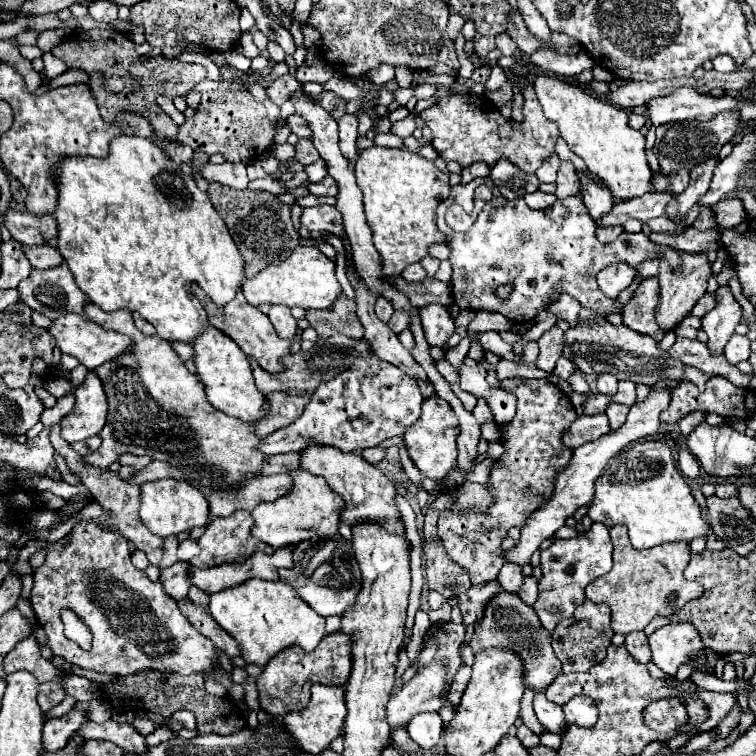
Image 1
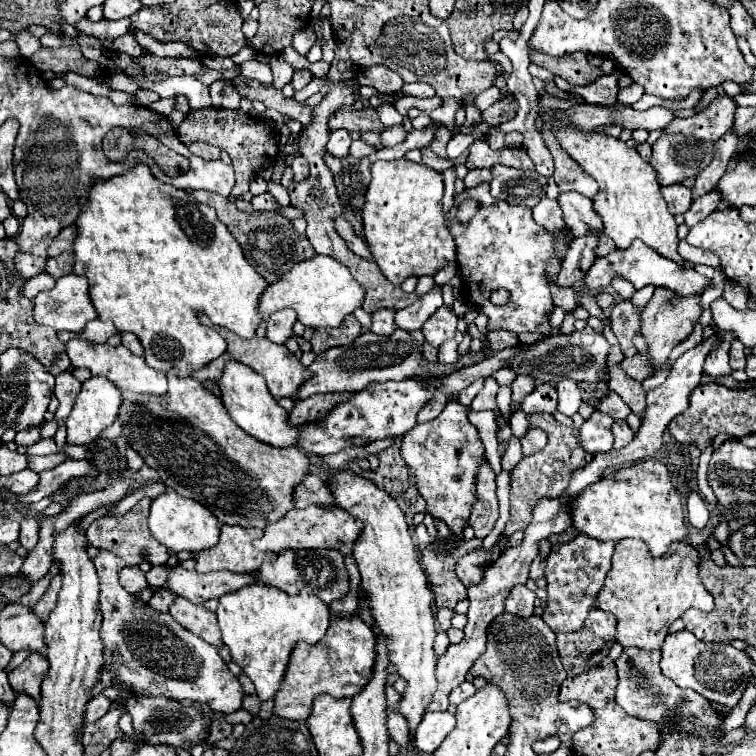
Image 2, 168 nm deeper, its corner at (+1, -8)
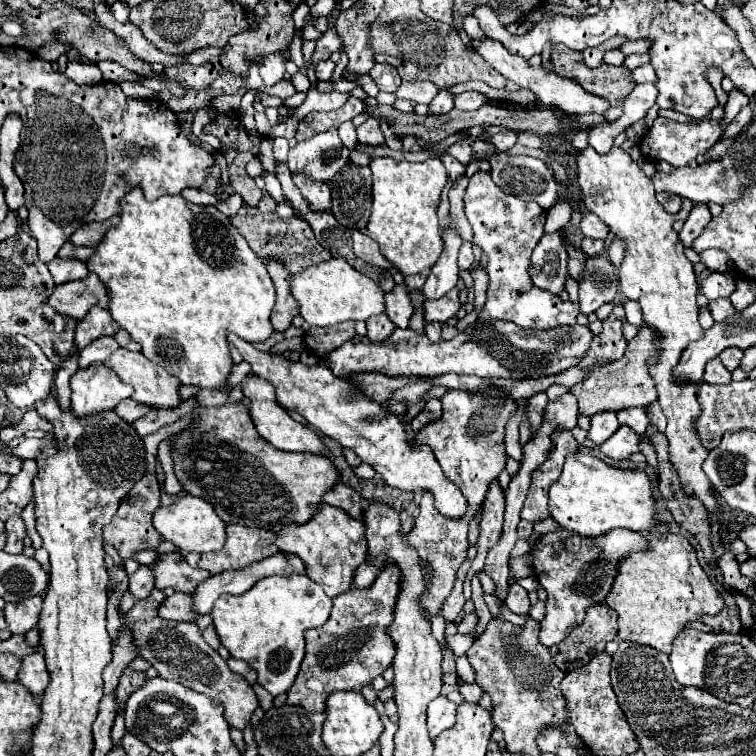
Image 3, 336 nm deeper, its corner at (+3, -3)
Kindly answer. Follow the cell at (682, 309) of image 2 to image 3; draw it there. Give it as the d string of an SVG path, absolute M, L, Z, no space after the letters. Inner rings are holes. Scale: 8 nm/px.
M641 325L637 337L633 337L627 343L627 351L623 359L595 369L587 379L583 379L571 389L577 395L579 411L591 417L601 411L619 411L623 407L645 407L653 403L657 399L657 389L655 389L653 377L649 375L649 367L647 367L647 361L653 355L657 355L657 335L653 335L649 327Z

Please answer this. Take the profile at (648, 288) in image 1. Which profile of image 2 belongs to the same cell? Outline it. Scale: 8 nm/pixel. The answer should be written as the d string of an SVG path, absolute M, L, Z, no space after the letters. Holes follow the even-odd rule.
M629 300L617 302L609 312L611 328L619 340L619 346L623 350L623 356L635 356L637 350L633 346L633 336L639 334L639 312L633 308Z

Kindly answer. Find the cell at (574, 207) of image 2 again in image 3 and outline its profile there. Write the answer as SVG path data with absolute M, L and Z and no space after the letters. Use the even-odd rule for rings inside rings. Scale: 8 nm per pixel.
M591 211L581 213L579 231L583 233L583 237L591 237L591 239L607 239L609 237L607 225L601 223L601 219L597 215L593 215Z

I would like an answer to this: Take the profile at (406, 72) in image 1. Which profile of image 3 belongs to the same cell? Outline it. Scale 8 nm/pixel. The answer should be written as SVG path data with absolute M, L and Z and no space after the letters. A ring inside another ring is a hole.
M375 63L375 67L369 71L369 77L377 83L379 91L389 91L389 93L393 93L401 83L397 69L393 65L385 65L385 63Z

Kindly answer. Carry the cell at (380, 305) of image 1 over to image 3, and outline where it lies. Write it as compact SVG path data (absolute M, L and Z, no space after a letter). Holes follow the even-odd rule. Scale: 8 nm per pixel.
M385 313L369 317L365 323L367 323L367 337L373 341L387 339L389 333L393 333L393 329L395 329L395 325L391 323L391 319Z

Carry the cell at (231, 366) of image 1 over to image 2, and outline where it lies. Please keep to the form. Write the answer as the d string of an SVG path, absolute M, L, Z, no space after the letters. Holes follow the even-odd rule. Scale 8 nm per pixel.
M229 362L223 376L221 376L221 380L219 380L219 386L221 386L221 392L223 392L221 394L223 404L227 406L229 416L245 432L249 432L253 438L257 438L257 440L261 440L265 444L271 444L271 446L279 446L279 448L297 444L299 430L289 424L289 414L269 394L269 388L267 388L263 376L255 374L251 368L243 366L243 364Z

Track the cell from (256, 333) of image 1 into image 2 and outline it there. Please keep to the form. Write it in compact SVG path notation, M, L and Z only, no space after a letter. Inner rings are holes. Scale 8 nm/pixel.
M221 330L221 334L223 334L225 342L227 342L227 352L229 352L237 362L241 362L241 364L253 368L257 374L261 374L261 376L265 378L267 388L269 388L269 392L273 394L275 400L279 400L279 398L291 398L291 400L297 402L297 396L295 396L297 390L299 390L301 384L303 384L305 380L309 380L313 374L311 374L309 368L305 368L305 366L297 360L295 354L291 354L285 346L279 346L279 344L269 342L267 338L261 338L261 340L259 340L259 338L243 340L243 338L235 336L233 332L227 332L227 330Z

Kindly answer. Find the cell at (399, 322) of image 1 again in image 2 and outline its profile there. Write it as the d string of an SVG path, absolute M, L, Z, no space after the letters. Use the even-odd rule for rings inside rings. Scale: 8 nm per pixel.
M435 284L435 286L433 286L425 296L421 296L415 304L399 310L399 312L395 314L397 326L399 326L401 330L407 330L407 332L411 332L411 330L421 330L423 322L425 322L437 308L443 306L443 290L441 290L441 288L443 288L443 286Z

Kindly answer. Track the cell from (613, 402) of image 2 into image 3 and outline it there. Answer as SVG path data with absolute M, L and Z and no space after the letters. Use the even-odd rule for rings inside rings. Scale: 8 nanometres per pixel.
M627 407L623 411L617 411L617 419L621 425L629 425L639 435L647 429L647 415L643 407Z

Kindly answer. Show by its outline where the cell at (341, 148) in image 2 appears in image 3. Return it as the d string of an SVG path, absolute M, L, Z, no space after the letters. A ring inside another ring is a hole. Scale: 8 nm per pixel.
M337 129L323 131L289 151L291 173L303 171L315 181L329 181L349 161L349 149L341 143Z

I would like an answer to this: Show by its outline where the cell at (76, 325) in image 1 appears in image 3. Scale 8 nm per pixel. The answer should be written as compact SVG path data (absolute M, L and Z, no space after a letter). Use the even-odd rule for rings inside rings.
M117 349L101 363L107 371L117 373L123 383L129 383L135 389L131 399L157 407L175 407L179 403L179 379L151 363L143 353Z

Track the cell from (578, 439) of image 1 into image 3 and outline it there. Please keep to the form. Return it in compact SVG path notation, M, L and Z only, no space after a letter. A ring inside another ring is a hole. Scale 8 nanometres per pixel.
M603 411L601 415L593 415L591 417L591 427L587 431L587 439L591 439L593 443L601 445L605 443L617 429L619 429L619 421L615 417L615 411Z

